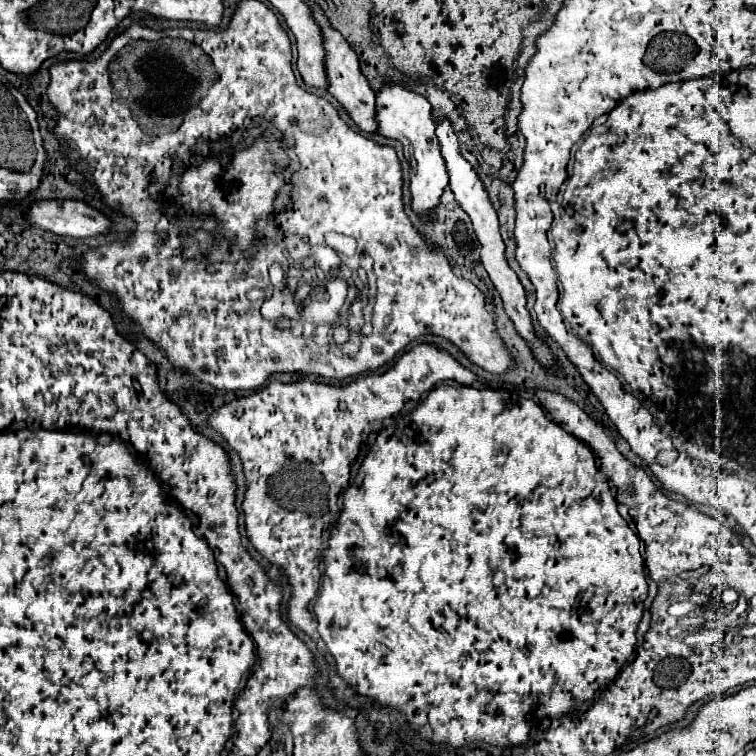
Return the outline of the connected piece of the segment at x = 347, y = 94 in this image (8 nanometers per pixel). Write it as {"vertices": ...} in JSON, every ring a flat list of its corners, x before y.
{"vertices":[[308,1,308,5,312,5,312,13,316,17,316,21,320,23,320,27,324,27,324,49,326,49,326,73,328,73,328,91,344,105,344,109,348,111,348,115,352,117,352,121,366,133,378,133,378,127,376,127,376,93,372,91,368,79,362,75,360,71,360,65,358,65,358,57,354,53,354,49,346,43,346,39,330,27,328,19,324,17,322,9]]}

